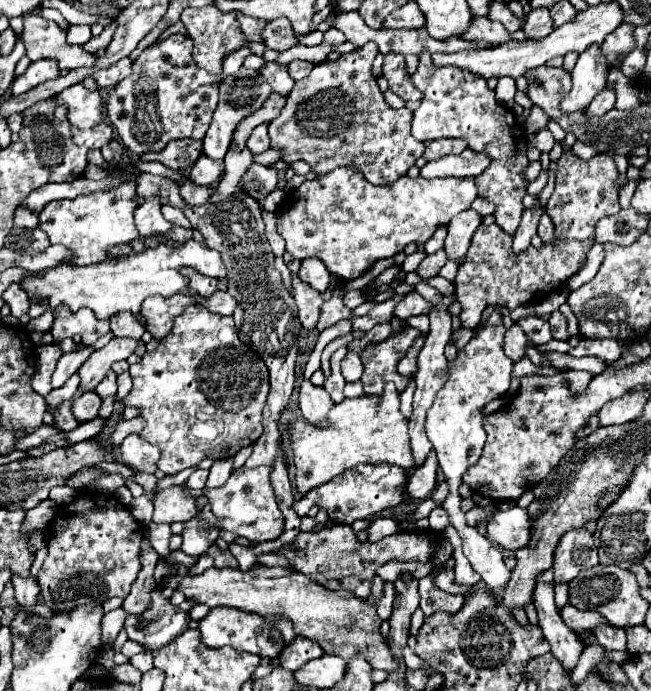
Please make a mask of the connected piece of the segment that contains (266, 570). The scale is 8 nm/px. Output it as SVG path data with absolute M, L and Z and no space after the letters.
M212 567L202 575L184 575L176 591L182 591L186 599L208 607L228 605L262 617L286 617L292 621L296 635L316 641L328 655L338 655L342 659L362 655L374 669L384 669L386 673L398 669L398 661L380 633L382 619L376 615L374 605L354 597L354 593L324 589L288 567L252 567L250 571Z

